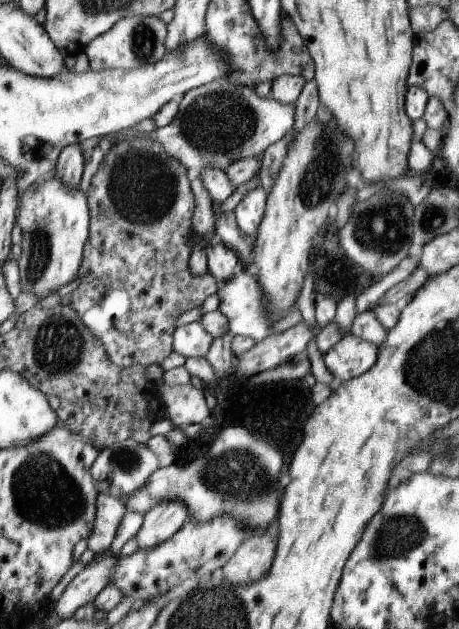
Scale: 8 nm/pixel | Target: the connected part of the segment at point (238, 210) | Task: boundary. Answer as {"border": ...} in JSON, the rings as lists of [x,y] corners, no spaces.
{"border":[[[258,186],[258,188],[246,192],[242,196],[240,204],[237,204],[233,210],[238,230],[242,230],[242,234],[252,238],[252,240],[256,240],[258,227],[264,216],[266,199],[266,191],[263,187]]]}

